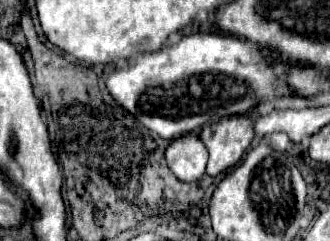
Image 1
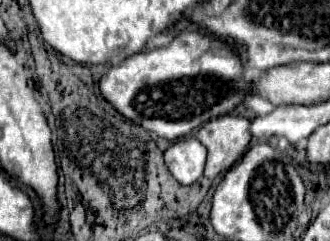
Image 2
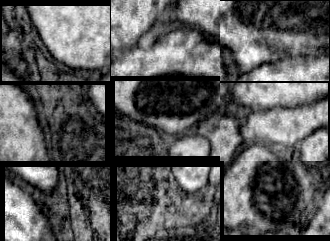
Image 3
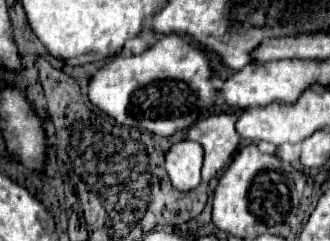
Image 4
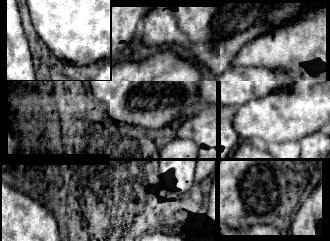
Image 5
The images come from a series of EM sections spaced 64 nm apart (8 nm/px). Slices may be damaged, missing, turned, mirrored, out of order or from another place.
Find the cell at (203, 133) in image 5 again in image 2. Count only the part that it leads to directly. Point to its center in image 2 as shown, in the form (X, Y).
(227, 139)

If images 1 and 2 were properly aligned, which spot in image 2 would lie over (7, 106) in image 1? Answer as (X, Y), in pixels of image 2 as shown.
(7, 106)

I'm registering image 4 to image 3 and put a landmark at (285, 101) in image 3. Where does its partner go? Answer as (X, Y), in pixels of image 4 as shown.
(288, 99)

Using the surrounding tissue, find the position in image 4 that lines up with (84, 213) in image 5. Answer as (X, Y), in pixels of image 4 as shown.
(82, 209)

